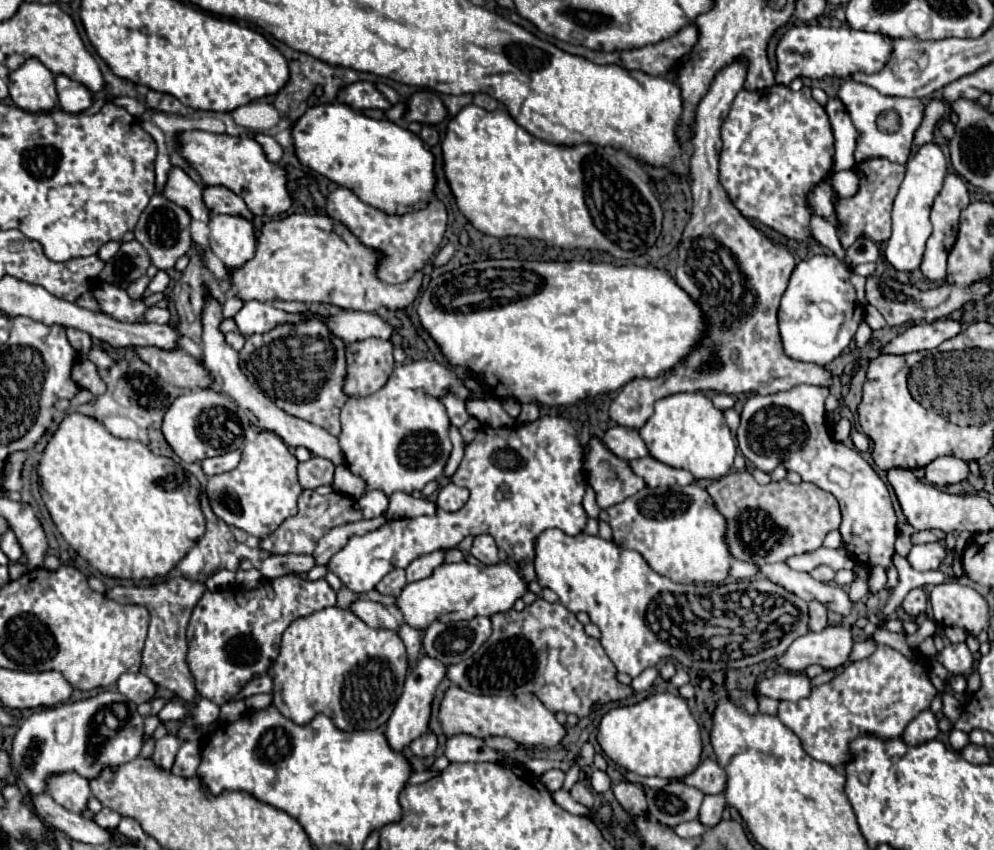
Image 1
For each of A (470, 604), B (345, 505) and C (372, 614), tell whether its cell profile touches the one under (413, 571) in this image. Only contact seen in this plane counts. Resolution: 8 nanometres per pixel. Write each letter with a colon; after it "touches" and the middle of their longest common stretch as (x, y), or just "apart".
A: touches (427, 576)
B: apart
C: apart

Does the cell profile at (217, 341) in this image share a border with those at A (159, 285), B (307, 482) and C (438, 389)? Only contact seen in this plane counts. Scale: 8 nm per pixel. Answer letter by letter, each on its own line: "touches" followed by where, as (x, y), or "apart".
A: apart
B: touches (325, 459)
C: touches (344, 451)

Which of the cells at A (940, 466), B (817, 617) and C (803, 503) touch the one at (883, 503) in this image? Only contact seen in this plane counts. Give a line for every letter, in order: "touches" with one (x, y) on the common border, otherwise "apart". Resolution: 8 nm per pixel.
A: apart
B: apart
C: touches (829, 493)

